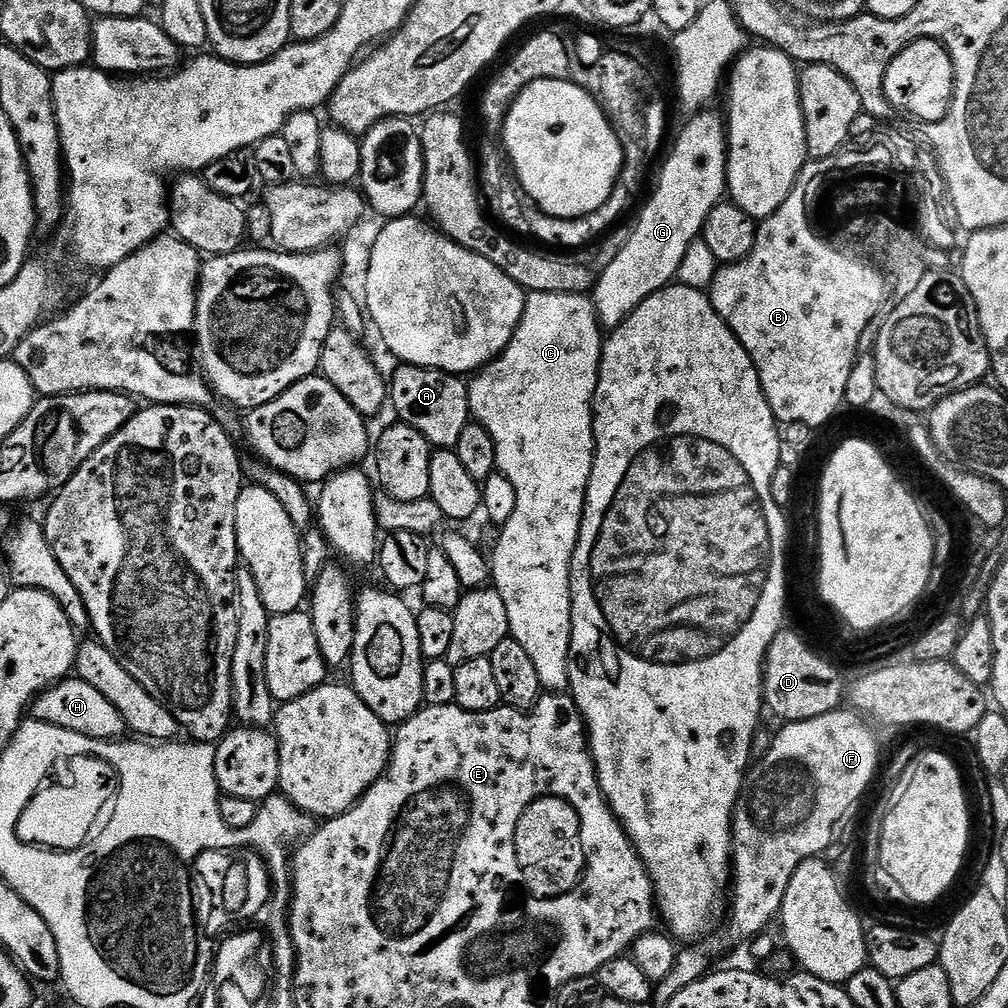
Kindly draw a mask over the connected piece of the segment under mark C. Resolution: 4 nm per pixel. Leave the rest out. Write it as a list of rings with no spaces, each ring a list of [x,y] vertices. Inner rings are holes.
[[[545,292],[527,293],[524,301],[524,313],[505,346],[504,351],[490,364],[485,364],[467,381],[468,411],[471,419],[490,434],[496,451],[496,467],[506,478],[510,478],[510,486],[514,486],[514,510],[510,518],[499,529],[500,537],[496,540],[496,549],[490,552],[490,584],[496,593],[506,602],[506,618],[511,639],[526,650],[527,656],[534,662],[534,670],[538,672],[541,689],[552,694],[560,694],[568,687],[568,651],[572,637],[572,591],[570,590],[570,566],[572,555],[578,542],[578,534],[582,526],[584,513],[584,495],[588,489],[590,470],[596,453],[596,439],[592,429],[592,395],[596,393],[596,382],[600,377],[600,353],[602,351],[602,329],[596,314],[596,306],[587,295],[581,294],[546,294]]]

